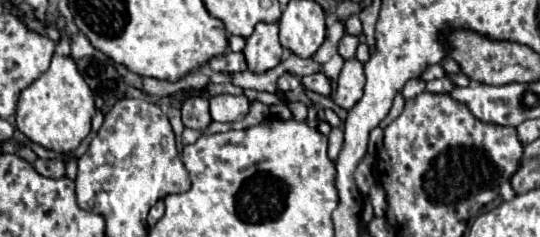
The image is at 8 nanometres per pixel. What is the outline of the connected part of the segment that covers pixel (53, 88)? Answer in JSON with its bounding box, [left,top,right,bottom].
[16,55,96,153]

